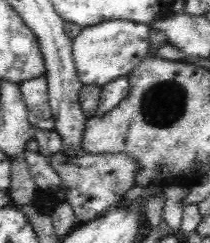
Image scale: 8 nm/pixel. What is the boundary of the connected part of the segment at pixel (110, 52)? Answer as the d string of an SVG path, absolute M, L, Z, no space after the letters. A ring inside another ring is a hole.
M106 21L83 27L72 39L72 56L81 85L103 87L118 77L130 74L146 58L149 37L149 25L134 21Z

